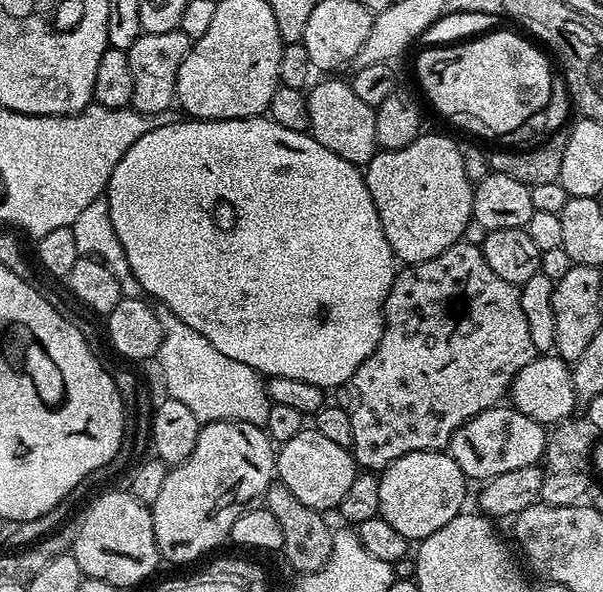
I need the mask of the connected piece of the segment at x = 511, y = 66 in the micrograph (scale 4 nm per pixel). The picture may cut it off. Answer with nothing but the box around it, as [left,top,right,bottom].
[415,29,553,137]

